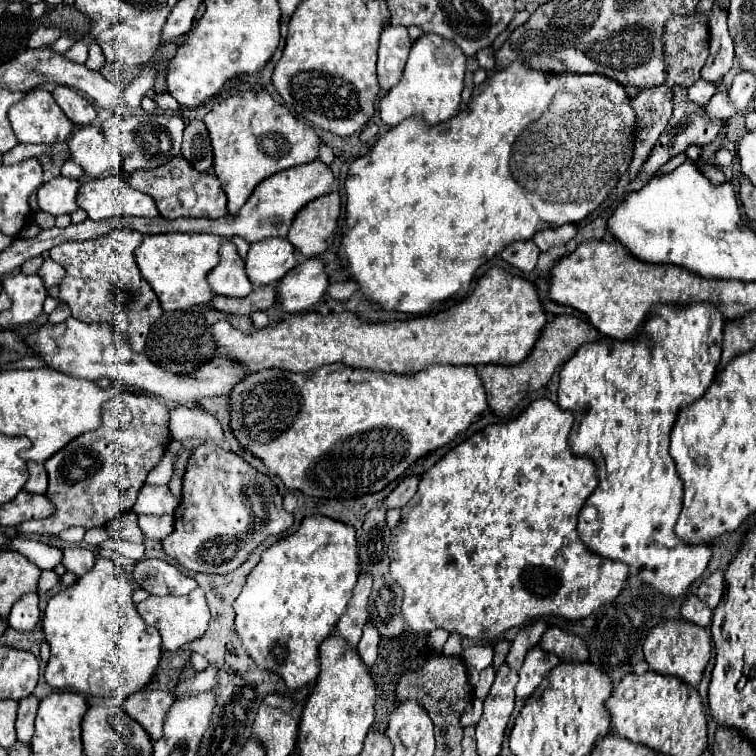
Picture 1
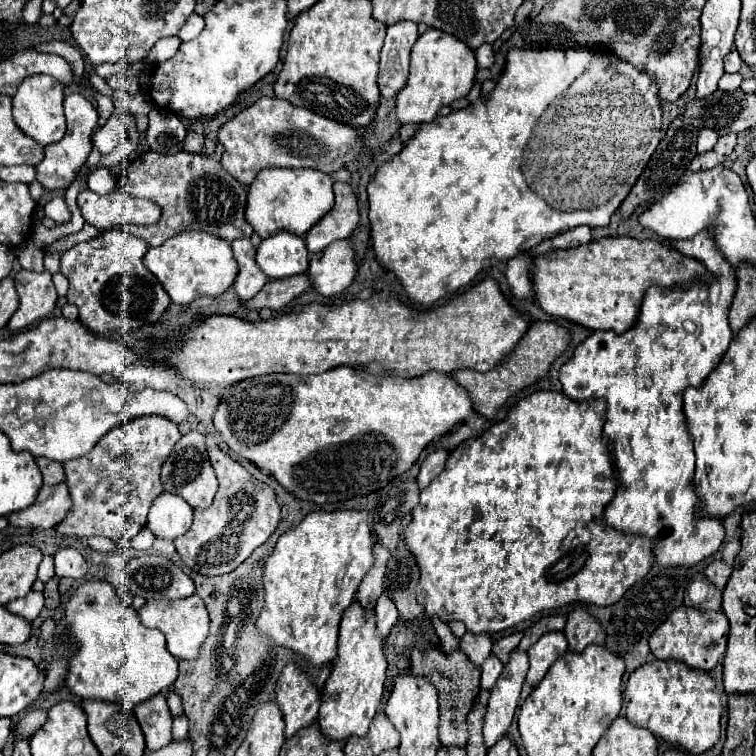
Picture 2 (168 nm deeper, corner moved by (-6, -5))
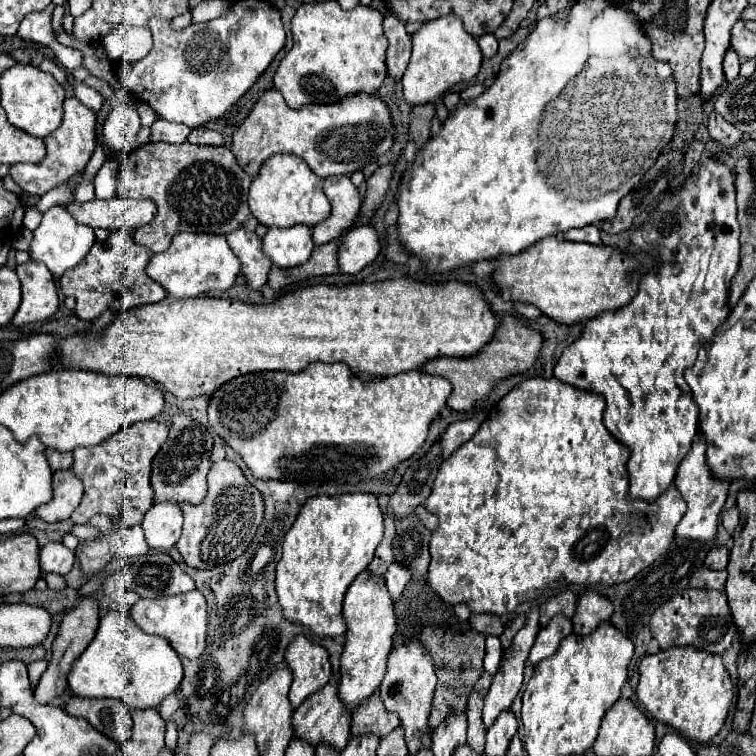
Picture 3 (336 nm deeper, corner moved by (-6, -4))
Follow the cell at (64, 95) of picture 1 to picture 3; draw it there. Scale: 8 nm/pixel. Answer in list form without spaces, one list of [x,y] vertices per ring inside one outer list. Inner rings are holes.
[[[70,97],[64,101],[64,119],[60,127],[46,137],[48,153],[40,163],[16,163],[10,165],[10,177],[32,195],[44,195],[64,183],[70,183],[76,173],[84,171],[92,153],[96,151],[96,113],[80,99]]]

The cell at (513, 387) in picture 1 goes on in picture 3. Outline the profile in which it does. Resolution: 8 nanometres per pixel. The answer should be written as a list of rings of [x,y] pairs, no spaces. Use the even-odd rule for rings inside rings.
[[[504,315],[494,331],[492,341],[488,345],[484,345],[482,351],[478,351],[476,355],[470,355],[470,357],[438,357],[438,359],[422,365],[420,371],[448,379],[452,383],[452,393],[450,393],[446,405],[454,411],[468,411],[486,401],[486,397],[492,391],[494,381],[506,379],[508,375],[524,373],[526,369],[530,369],[540,355],[542,341],[544,341],[542,335],[534,329],[528,329],[518,317]]]

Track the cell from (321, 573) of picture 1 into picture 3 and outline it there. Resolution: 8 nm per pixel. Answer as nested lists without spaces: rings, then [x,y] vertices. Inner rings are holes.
[[[372,493],[308,499],[284,539],[282,559],[276,565],[276,591],[284,617],[306,625],[318,637],[346,633],[346,621],[342,617],[346,589],[374,559],[382,533],[384,515]]]

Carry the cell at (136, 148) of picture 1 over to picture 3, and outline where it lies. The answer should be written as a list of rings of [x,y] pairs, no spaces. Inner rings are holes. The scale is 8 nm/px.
[[[156,119],[154,125],[150,127],[150,141],[164,141],[164,143],[174,143],[180,145],[186,141],[190,127],[186,127],[184,123],[174,123],[174,121],[166,121],[166,119]]]

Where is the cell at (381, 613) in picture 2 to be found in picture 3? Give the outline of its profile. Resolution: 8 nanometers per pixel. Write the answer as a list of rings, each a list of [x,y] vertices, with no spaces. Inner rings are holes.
[[[394,561],[388,567],[388,571],[386,571],[386,587],[388,587],[394,601],[400,599],[400,595],[402,595],[406,583],[410,581],[410,577],[412,577],[412,571],[406,565],[400,565],[400,563]]]

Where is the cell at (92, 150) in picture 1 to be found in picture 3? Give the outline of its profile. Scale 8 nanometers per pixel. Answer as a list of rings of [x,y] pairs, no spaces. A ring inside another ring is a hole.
[[[124,103],[110,111],[104,121],[104,141],[113,150],[128,153],[136,148],[140,117],[132,103]]]

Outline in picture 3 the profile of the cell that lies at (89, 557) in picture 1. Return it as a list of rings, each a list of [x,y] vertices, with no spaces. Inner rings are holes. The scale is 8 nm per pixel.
[[[46,543],[40,549],[40,569],[42,573],[58,573],[58,575],[66,575],[74,563],[74,551],[64,547],[62,543]]]

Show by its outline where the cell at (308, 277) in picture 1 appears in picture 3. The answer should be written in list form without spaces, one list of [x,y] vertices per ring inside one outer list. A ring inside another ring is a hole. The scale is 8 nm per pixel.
[[[358,225],[344,237],[340,251],[338,251],[338,263],[340,271],[354,275],[366,265],[370,265],[380,253],[380,241],[378,233],[372,225]]]

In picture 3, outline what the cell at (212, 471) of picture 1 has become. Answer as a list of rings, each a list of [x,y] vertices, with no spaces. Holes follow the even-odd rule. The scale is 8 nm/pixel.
[[[216,461],[208,471],[208,493],[200,505],[178,503],[184,515],[182,537],[176,547],[188,567],[212,569],[240,557],[250,545],[262,517],[264,503],[258,491],[246,481],[240,467],[234,461]]]

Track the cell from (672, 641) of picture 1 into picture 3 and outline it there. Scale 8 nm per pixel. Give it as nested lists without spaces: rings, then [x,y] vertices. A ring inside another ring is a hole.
[[[682,589],[670,601],[660,605],[660,609],[656,609],[656,613],[652,615],[652,635],[658,639],[660,649],[668,649],[672,645],[676,647],[692,645],[706,653],[720,655],[724,649],[730,647],[736,633],[738,627],[732,619],[724,591]]]

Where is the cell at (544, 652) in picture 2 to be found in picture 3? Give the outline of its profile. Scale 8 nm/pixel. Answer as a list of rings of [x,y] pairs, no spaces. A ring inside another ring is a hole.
[[[560,613],[554,615],[554,617],[548,621],[548,625],[538,631],[536,643],[534,643],[534,647],[532,647],[532,651],[530,651],[530,657],[528,657],[530,663],[536,665],[540,659],[550,657],[550,655],[558,649],[560,641],[562,641],[568,633],[572,633],[572,621],[570,621],[568,617],[564,617],[564,615],[560,615]]]

